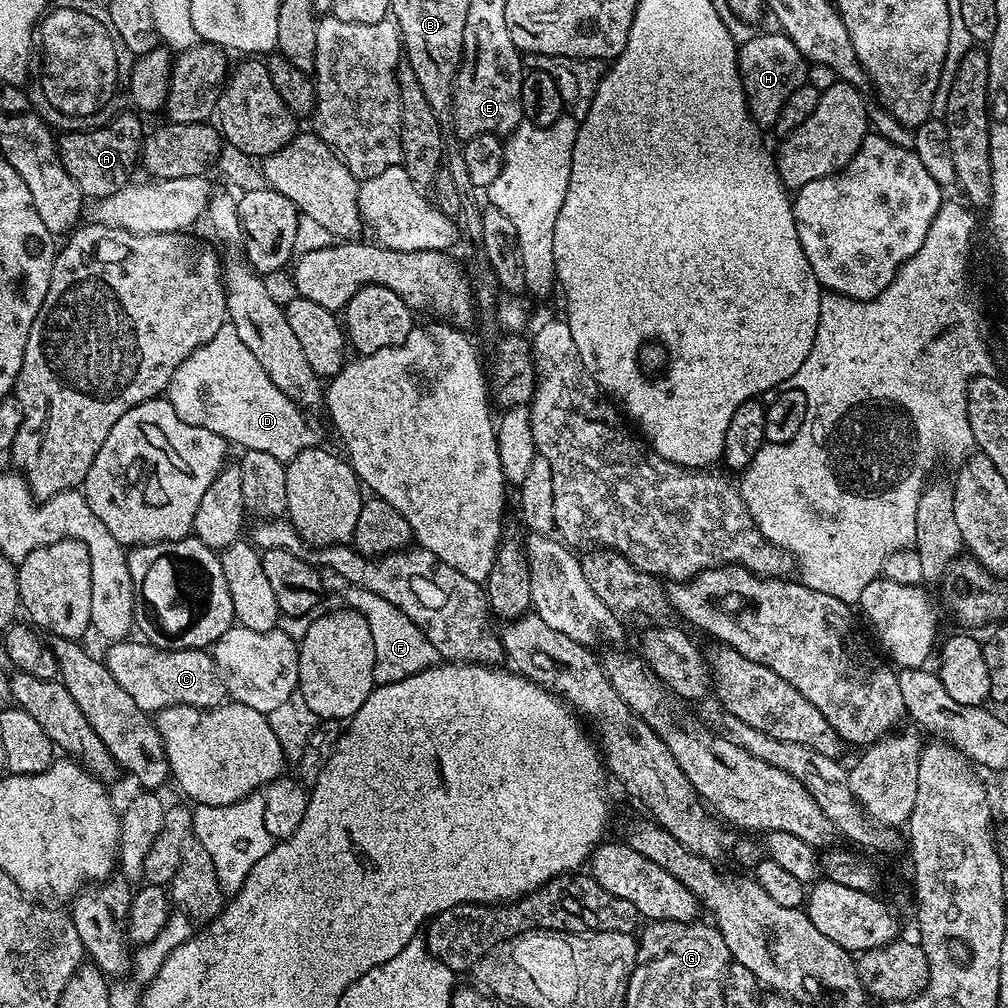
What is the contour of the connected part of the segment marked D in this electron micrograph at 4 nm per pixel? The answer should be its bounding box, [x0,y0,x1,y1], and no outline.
[166,322,317,462]

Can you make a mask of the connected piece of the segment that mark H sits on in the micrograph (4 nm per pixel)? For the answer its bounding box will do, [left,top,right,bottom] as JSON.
[736,30,810,130]

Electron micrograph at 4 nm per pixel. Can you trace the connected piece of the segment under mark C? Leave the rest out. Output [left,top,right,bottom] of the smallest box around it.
[102,638,226,714]

